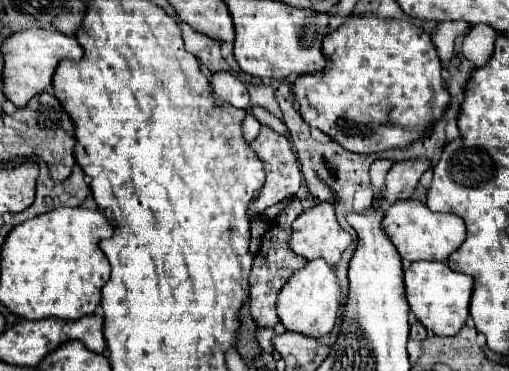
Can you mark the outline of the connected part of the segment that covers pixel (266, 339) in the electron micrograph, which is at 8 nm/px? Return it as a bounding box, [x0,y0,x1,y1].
[257,330,277,352]

